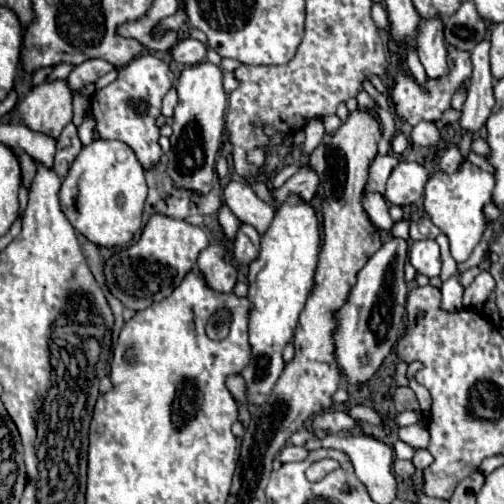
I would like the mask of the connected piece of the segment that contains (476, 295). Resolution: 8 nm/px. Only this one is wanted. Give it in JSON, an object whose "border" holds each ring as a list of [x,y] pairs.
{"border":[[[480,272],[476,276],[476,280],[464,290],[464,298],[462,298],[464,308],[480,310],[484,306],[484,302],[492,296],[492,288],[494,288],[494,280],[492,280],[490,272]]]}

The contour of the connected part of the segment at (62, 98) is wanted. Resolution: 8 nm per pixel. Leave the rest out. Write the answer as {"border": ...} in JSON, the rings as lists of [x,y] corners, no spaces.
{"border":[[[50,80],[50,82],[42,82],[38,86],[34,86],[28,96],[20,102],[20,116],[24,120],[24,124],[36,132],[48,134],[58,138],[62,128],[72,122],[72,88],[68,86],[66,80]]]}

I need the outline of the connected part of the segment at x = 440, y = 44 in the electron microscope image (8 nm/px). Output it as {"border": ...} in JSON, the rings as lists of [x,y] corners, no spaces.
{"border":[[[422,20],[420,34],[416,40],[420,62],[426,70],[426,76],[438,80],[448,76],[448,62],[446,62],[446,46],[444,46],[444,24],[442,20]]]}

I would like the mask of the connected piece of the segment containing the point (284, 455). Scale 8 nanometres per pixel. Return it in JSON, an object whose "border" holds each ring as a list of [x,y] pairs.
{"border":[[[286,446],[282,452],[280,452],[280,462],[298,462],[298,460],[304,460],[308,456],[308,450],[306,448],[298,448],[298,446]]]}

